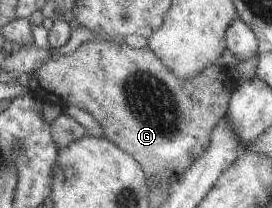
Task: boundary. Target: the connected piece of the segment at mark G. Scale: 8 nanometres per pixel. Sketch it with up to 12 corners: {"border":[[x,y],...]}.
{"border":[[82,42],[28,89],[74,105],[146,178],[206,150],[235,78],[146,47]]}

